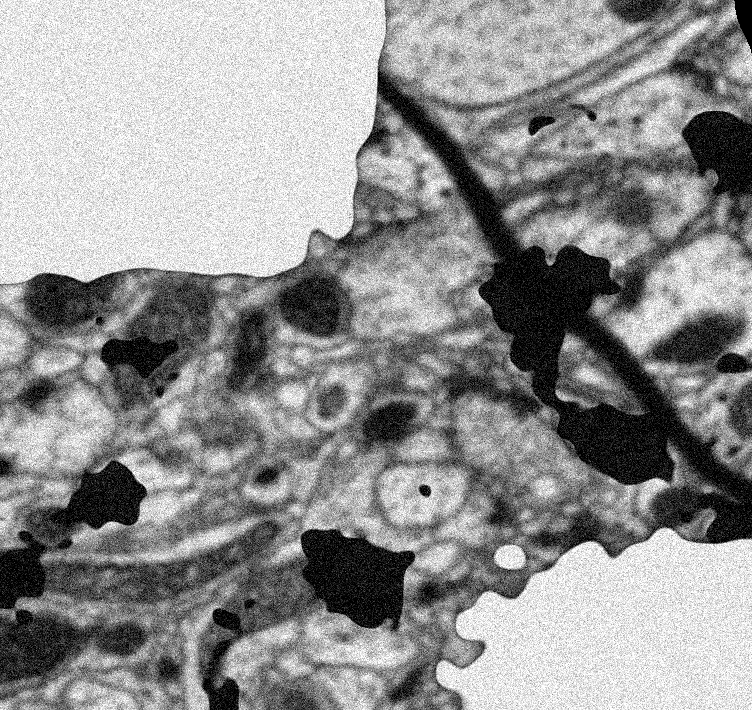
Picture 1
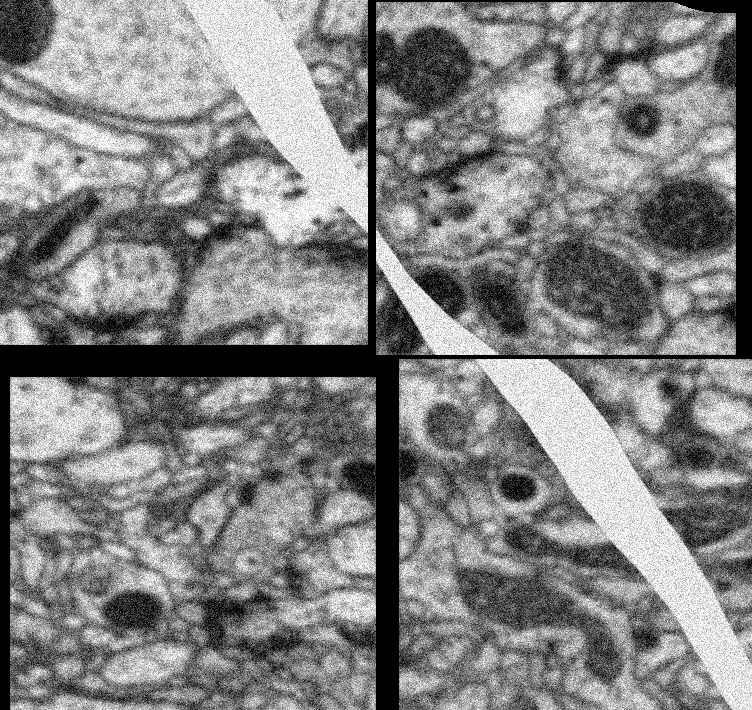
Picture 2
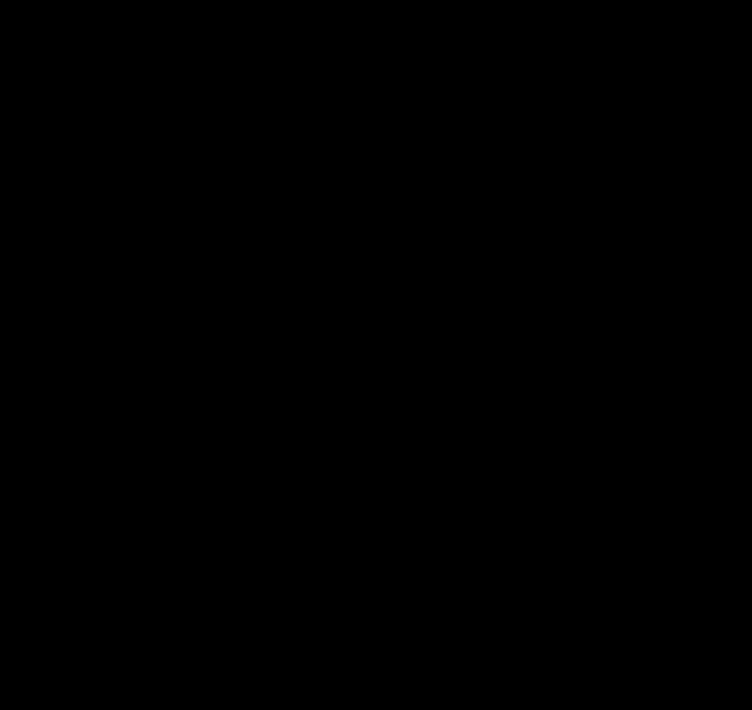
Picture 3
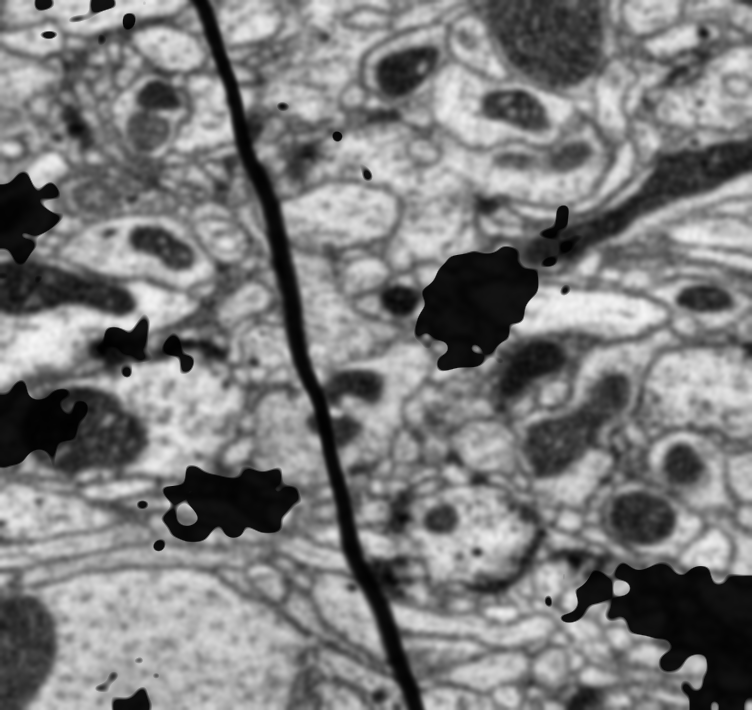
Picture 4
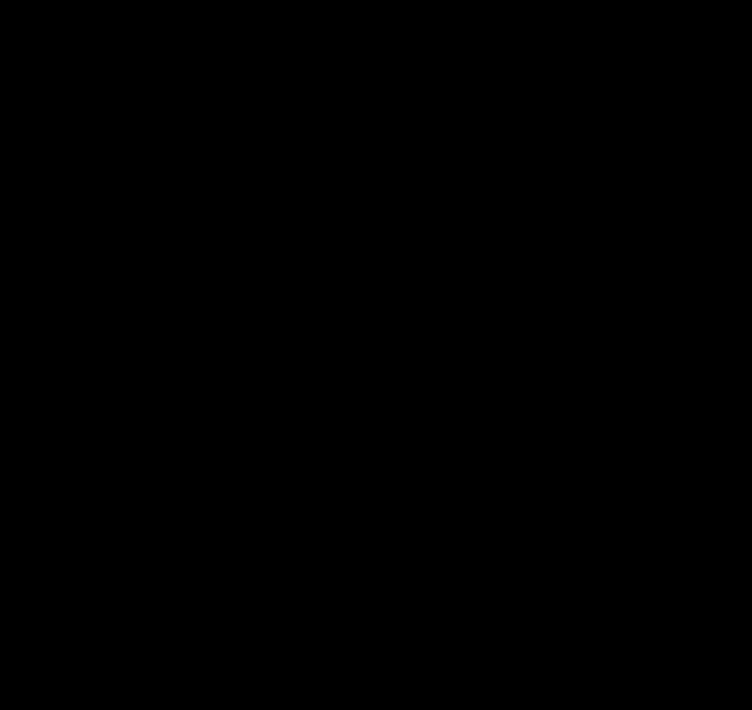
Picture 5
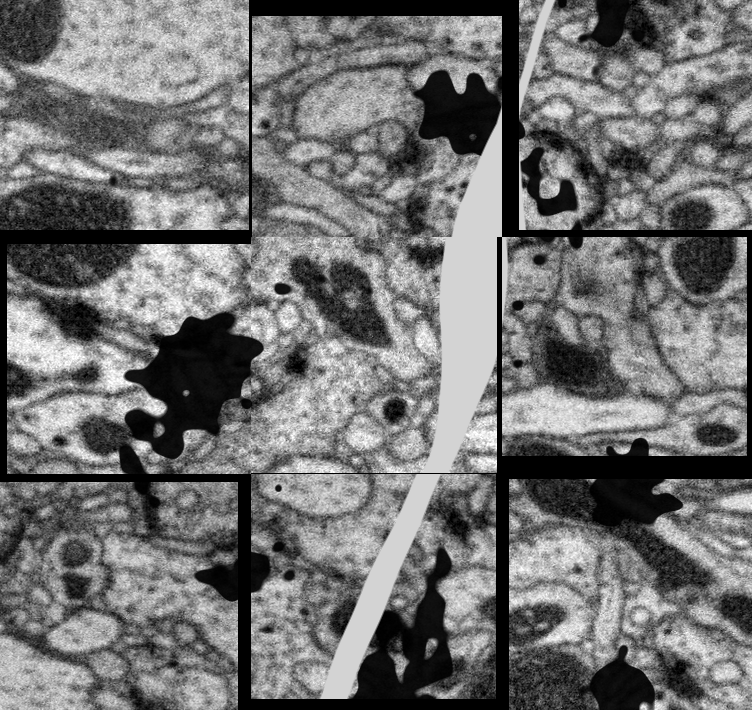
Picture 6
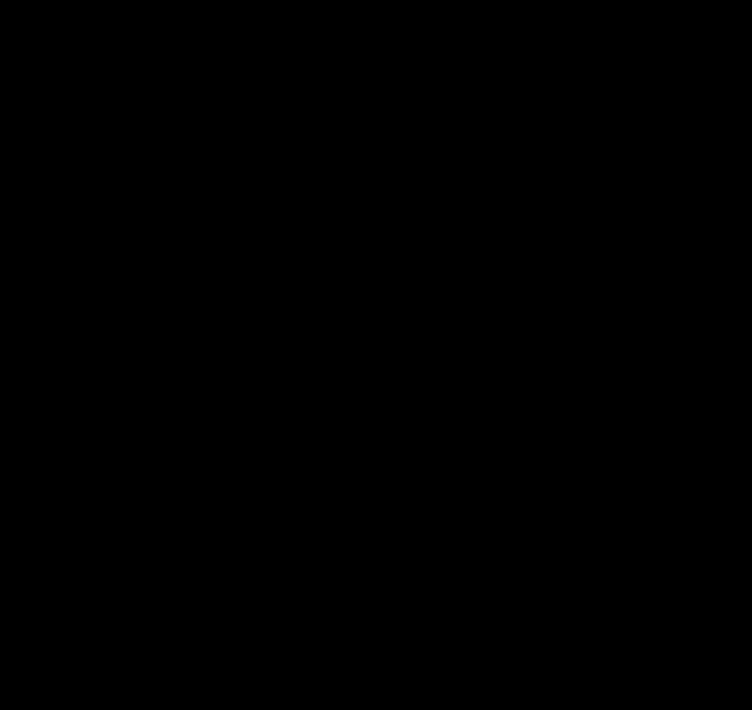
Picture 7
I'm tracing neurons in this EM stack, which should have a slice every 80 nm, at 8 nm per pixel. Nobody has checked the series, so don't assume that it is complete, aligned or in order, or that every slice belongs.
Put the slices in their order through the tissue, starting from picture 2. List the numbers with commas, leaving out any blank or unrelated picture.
2, 1, 4, 6

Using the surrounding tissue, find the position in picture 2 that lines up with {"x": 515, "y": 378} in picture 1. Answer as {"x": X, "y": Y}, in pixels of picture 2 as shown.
{"x": 251, "y": 458}

